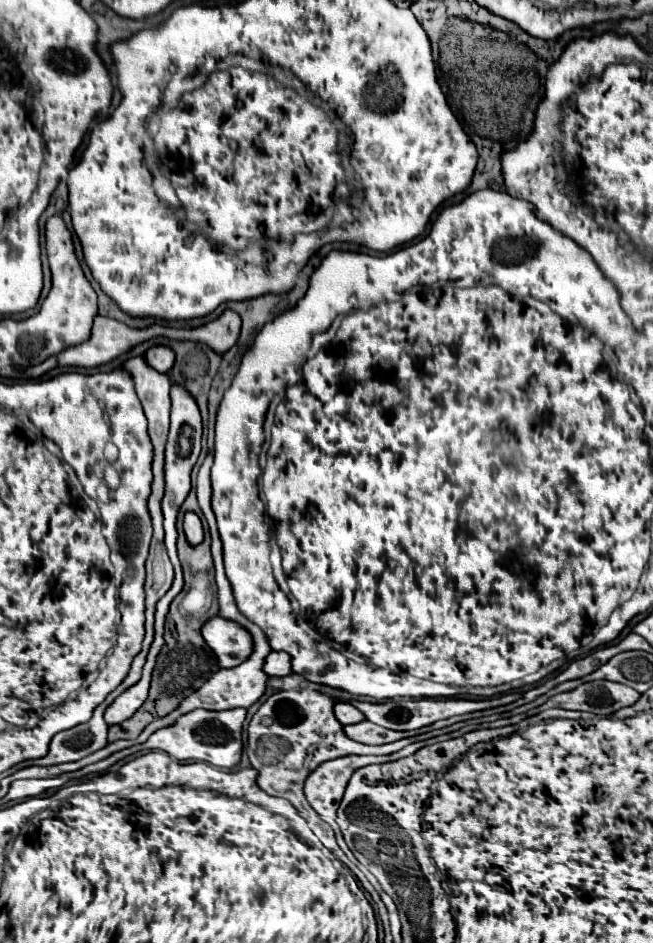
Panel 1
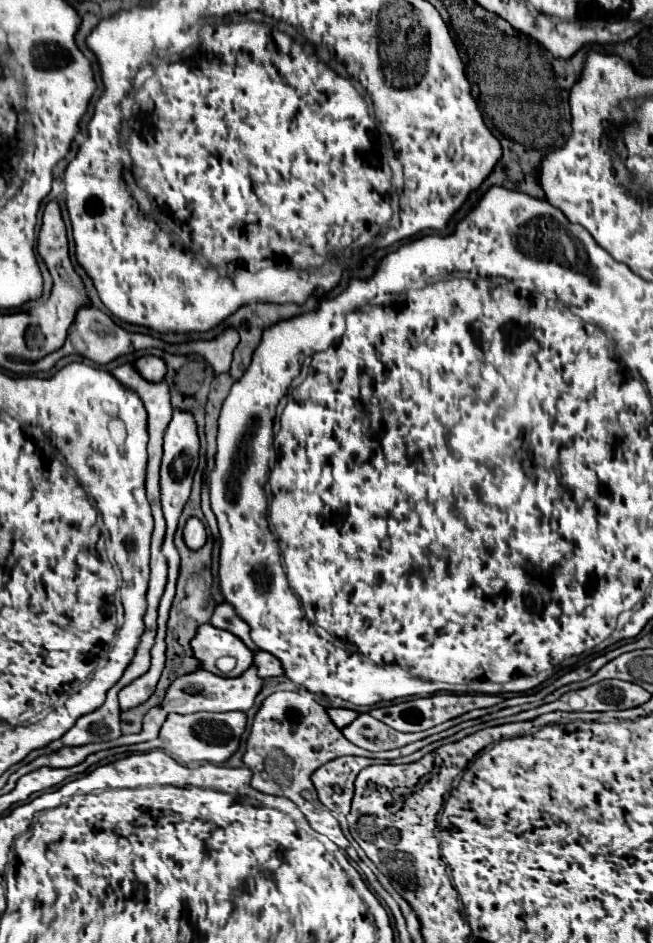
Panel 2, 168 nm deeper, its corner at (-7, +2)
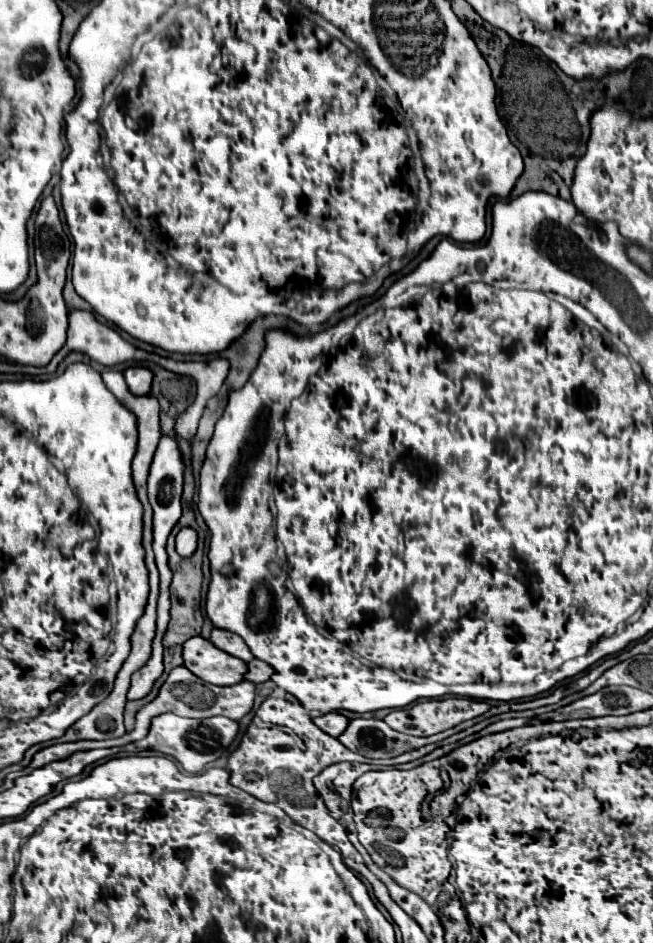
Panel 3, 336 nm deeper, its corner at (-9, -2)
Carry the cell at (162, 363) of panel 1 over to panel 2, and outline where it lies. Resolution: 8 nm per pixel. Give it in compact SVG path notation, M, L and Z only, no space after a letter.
M148 354L148 356L138 358L134 364L136 364L138 372L140 372L146 380L150 380L150 382L160 382L160 380L164 380L164 370L166 370L166 366L164 366L164 360L162 360L162 358Z

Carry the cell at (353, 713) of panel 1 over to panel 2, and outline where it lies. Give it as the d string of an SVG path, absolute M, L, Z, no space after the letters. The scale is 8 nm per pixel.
M328 708L328 714L332 718L332 722L338 726L338 728L344 728L348 724L352 724L360 714L356 710L348 710L348 708Z

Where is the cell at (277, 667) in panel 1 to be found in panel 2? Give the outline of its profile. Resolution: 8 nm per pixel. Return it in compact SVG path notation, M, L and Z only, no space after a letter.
M258 652L254 656L254 664L258 666L258 676L260 678L270 678L270 676L284 674L284 666L280 666L280 660L272 658L272 654L268 654L268 652Z

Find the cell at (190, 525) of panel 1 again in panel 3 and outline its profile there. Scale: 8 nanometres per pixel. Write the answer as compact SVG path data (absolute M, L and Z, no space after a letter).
M182 528L182 530L176 534L176 552L178 552L182 558L188 558L188 556L194 554L196 542L198 542L196 530L192 530L192 528Z

